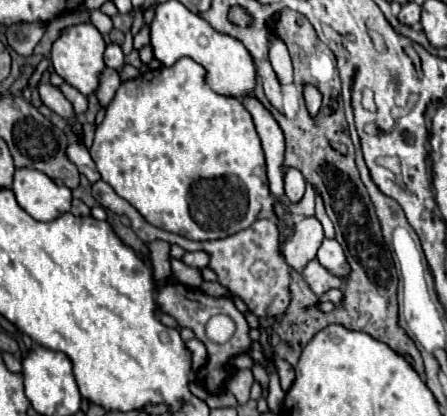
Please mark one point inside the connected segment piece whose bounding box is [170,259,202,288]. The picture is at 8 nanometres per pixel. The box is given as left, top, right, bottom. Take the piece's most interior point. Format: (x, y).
(187, 275)

